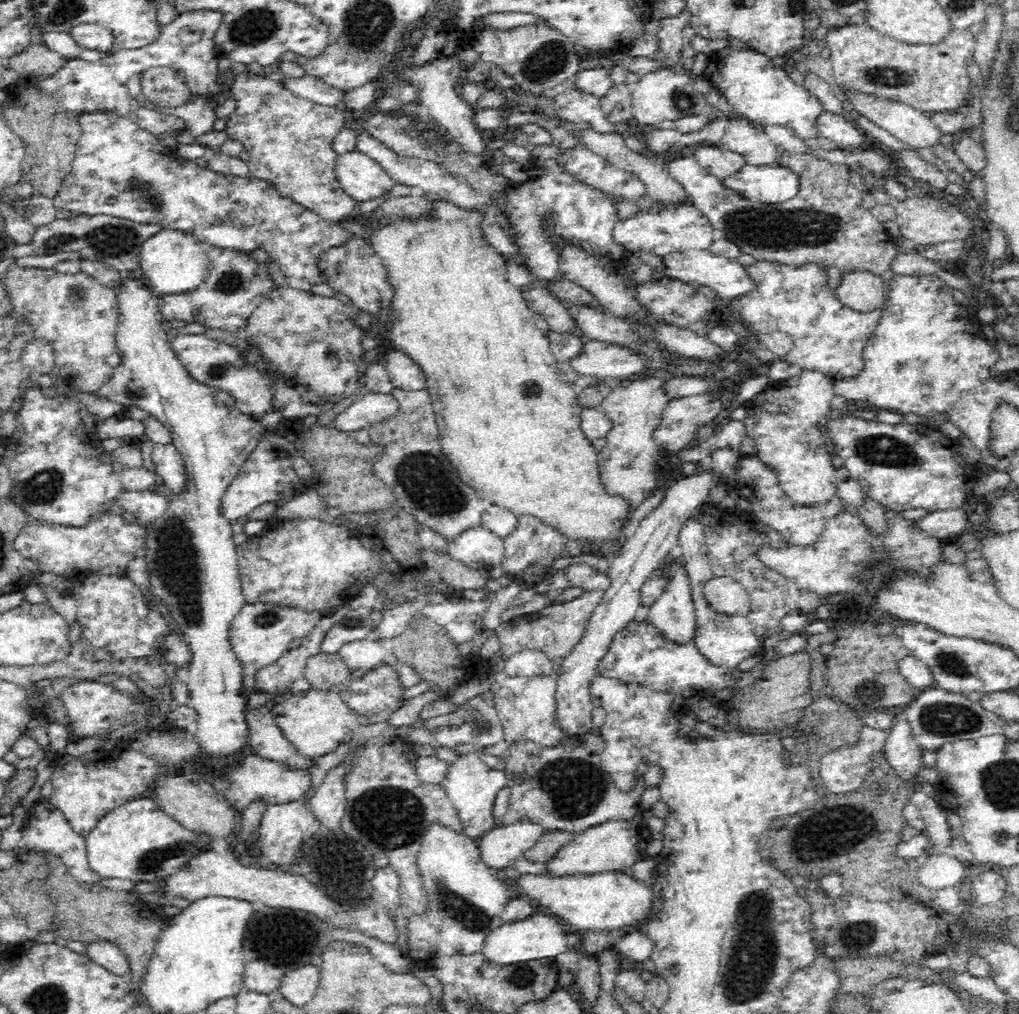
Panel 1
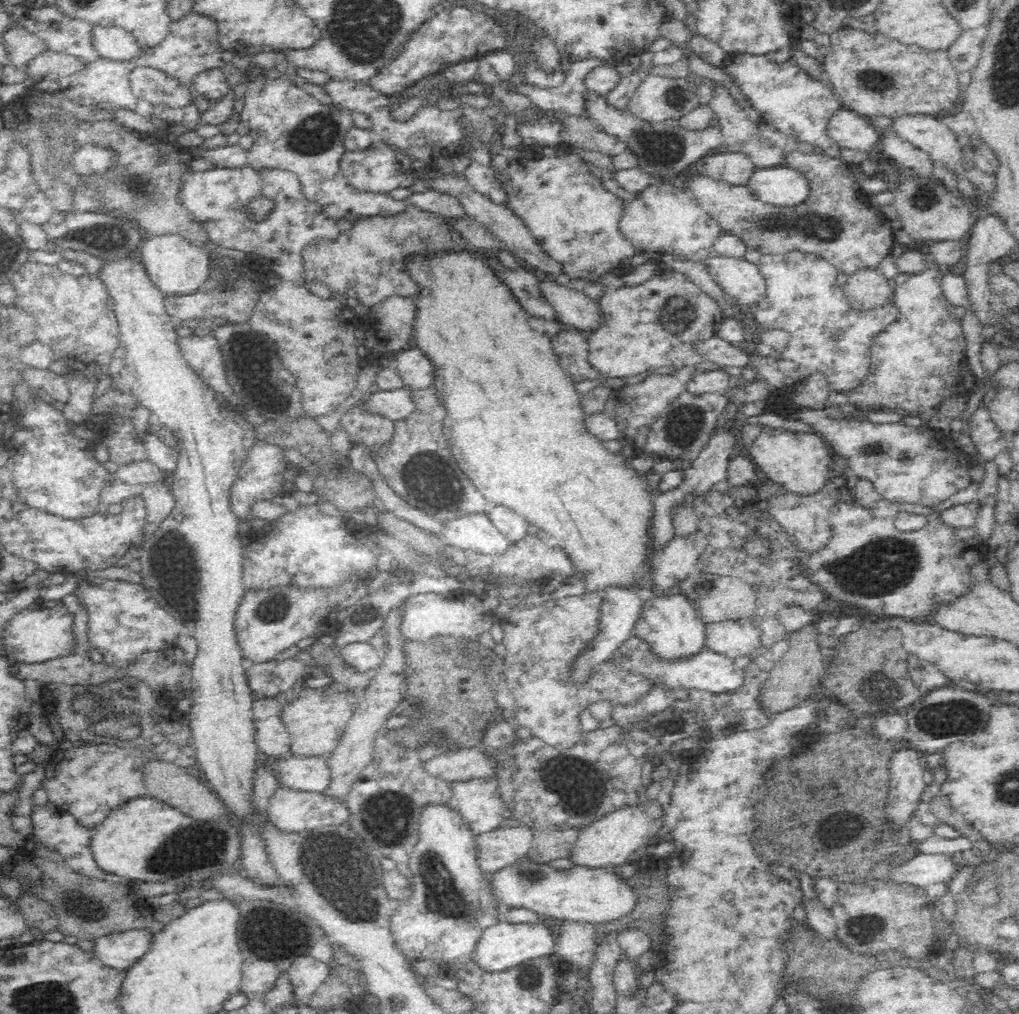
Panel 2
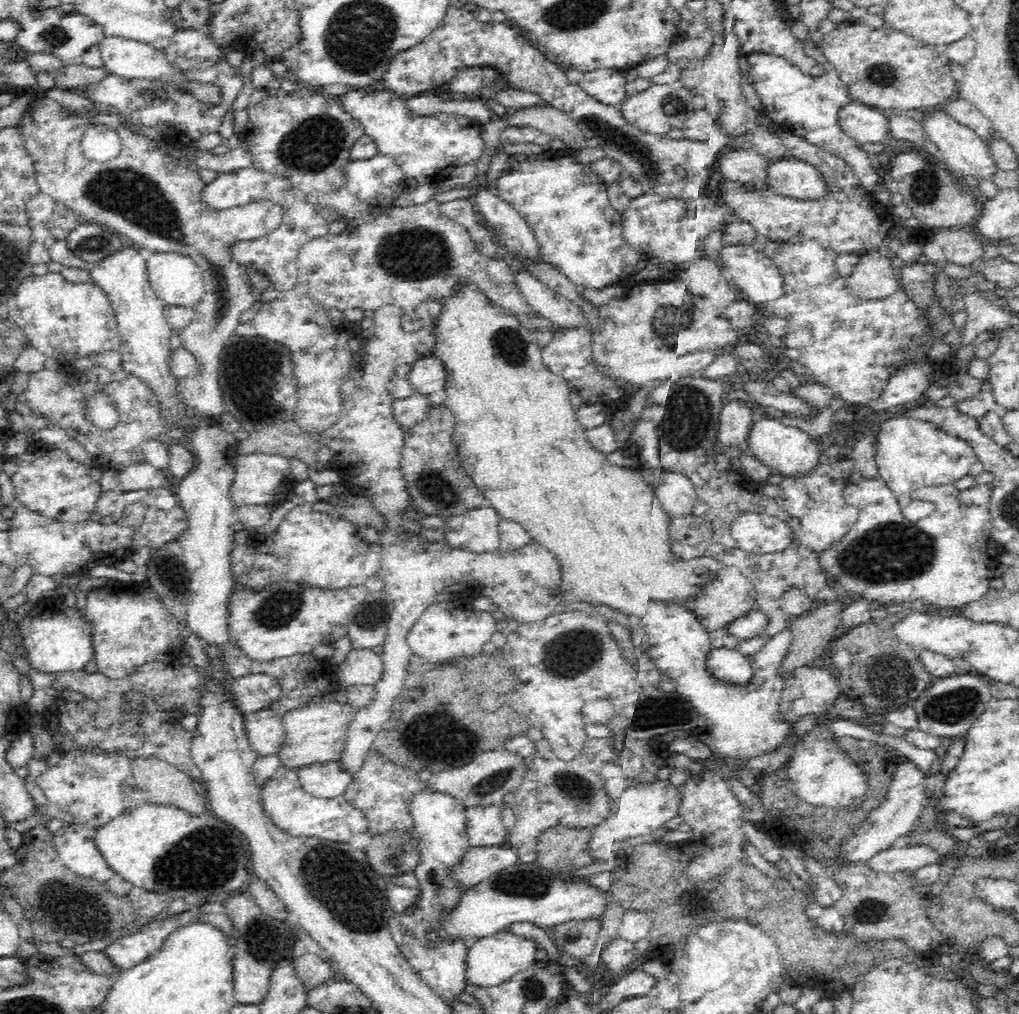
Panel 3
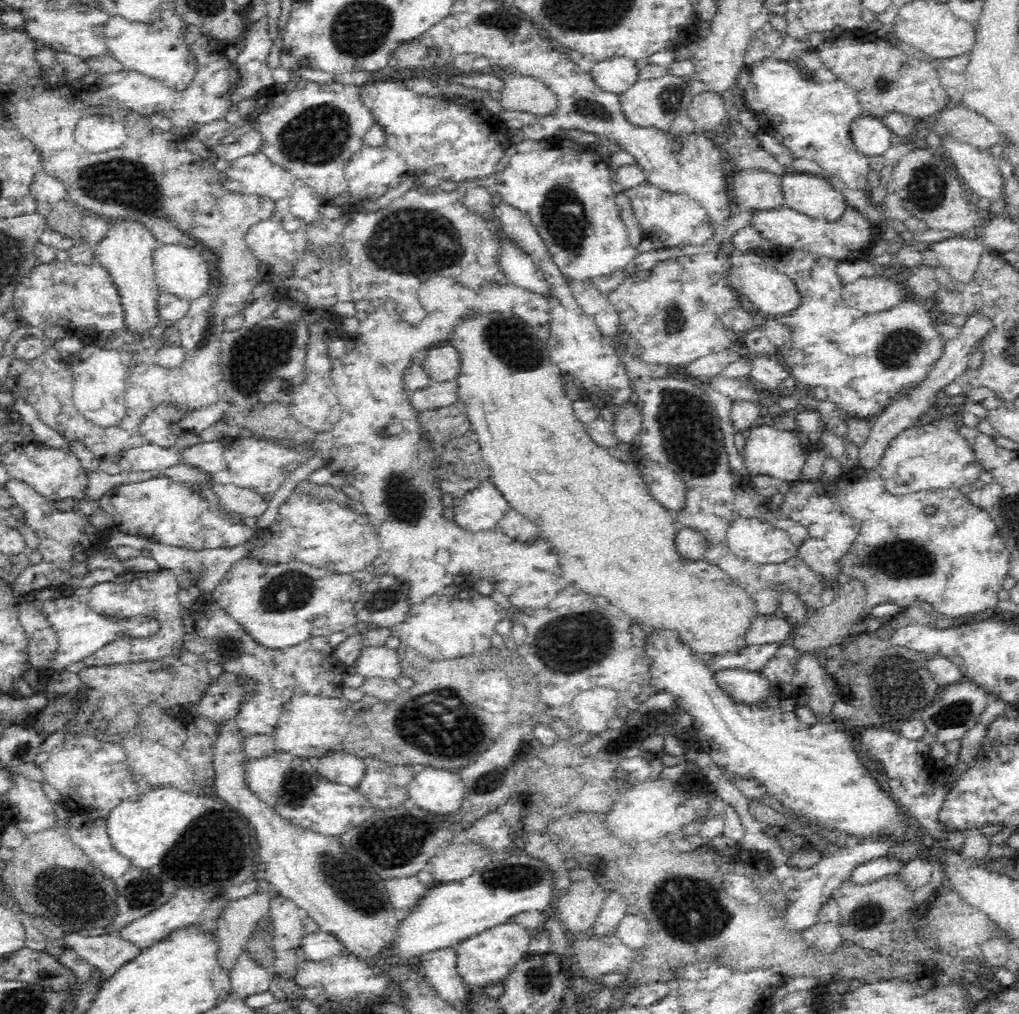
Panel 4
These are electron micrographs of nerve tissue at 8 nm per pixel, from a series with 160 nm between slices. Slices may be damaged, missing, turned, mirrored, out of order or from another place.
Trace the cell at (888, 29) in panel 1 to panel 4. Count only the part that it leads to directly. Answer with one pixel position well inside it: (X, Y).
(930, 27)

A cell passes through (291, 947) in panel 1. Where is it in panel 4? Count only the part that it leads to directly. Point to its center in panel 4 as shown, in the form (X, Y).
(247, 978)

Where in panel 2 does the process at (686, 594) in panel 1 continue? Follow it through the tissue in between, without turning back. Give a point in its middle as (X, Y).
(669, 626)

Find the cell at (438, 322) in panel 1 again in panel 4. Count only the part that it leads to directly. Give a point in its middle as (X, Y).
(614, 541)

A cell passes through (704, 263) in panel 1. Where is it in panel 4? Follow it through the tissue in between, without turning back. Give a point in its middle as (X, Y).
(774, 293)

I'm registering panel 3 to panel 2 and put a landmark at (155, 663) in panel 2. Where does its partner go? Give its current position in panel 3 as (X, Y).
(153, 673)

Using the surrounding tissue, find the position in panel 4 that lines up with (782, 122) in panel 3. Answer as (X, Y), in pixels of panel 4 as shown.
(780, 132)

